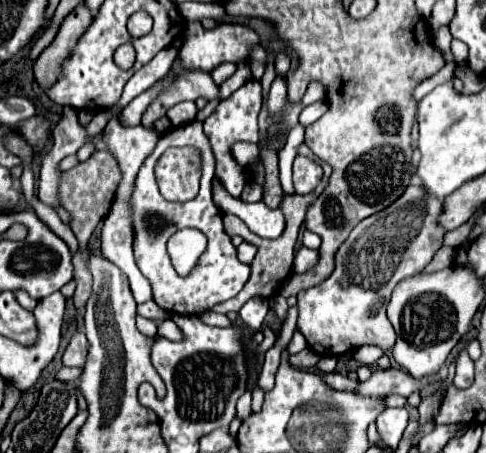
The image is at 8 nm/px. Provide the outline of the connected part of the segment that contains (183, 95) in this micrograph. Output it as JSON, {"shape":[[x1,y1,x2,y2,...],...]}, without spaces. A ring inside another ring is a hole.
{"shape":[[181,74,181,78,177,78,177,82,173,82,173,86,169,86,169,90,165,90,165,94,153,102,153,108,145,112,141,124,153,130,153,124,165,116,171,106,197,98,205,98,207,102,219,100,219,86,213,82,211,74]]}

